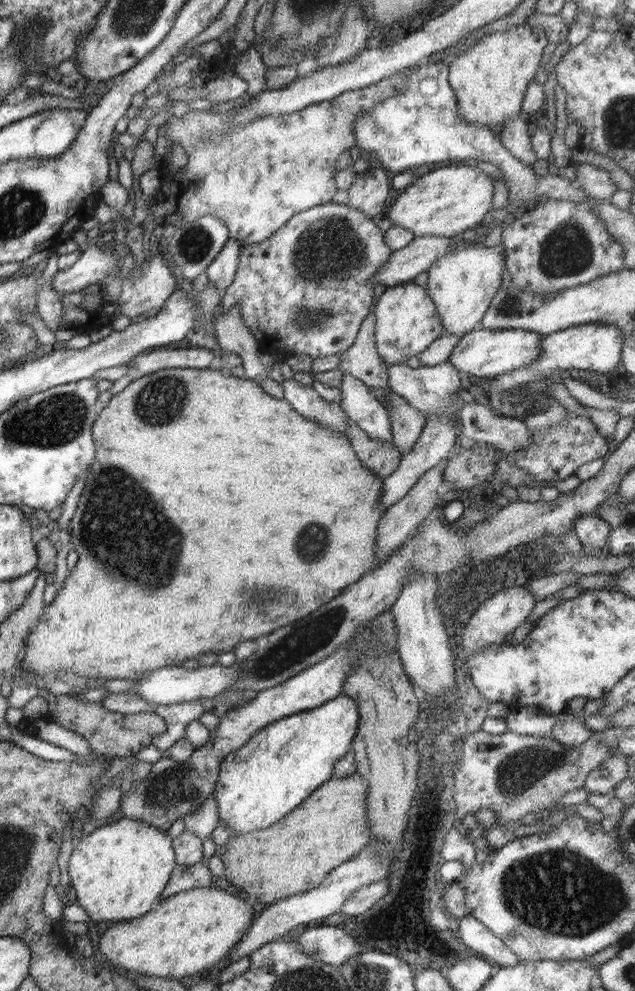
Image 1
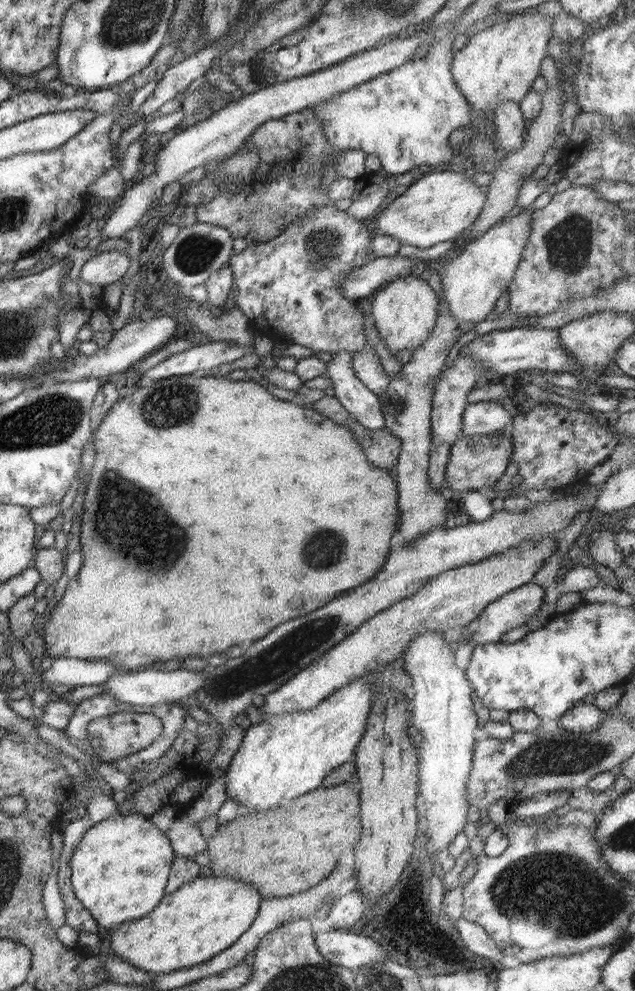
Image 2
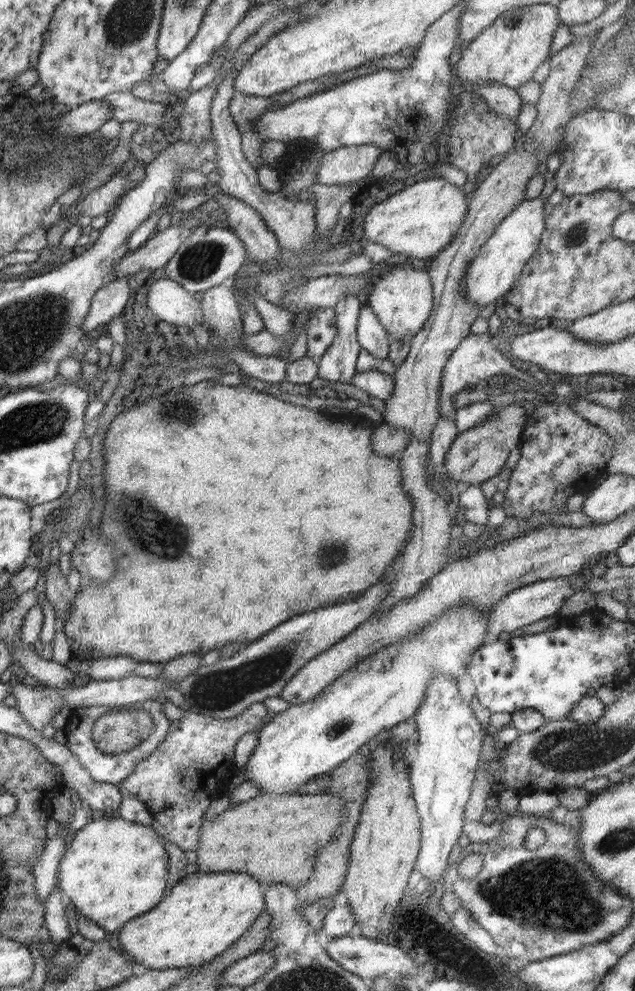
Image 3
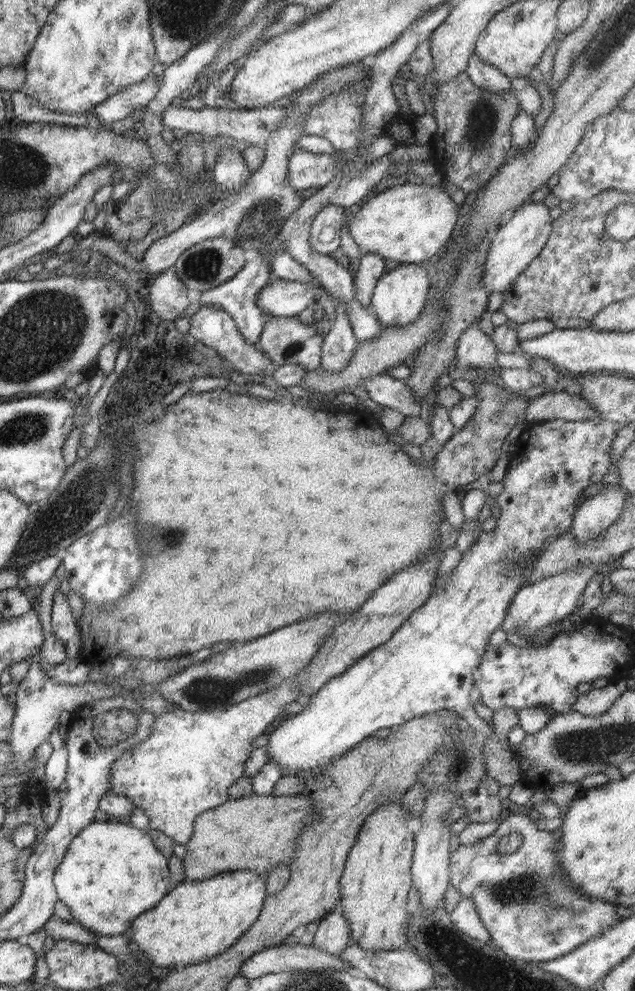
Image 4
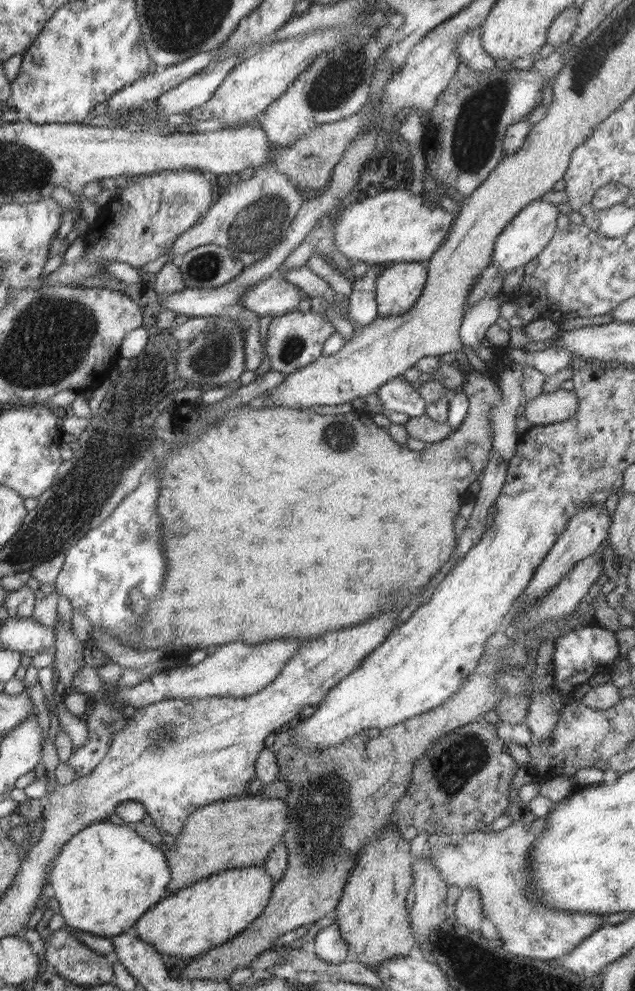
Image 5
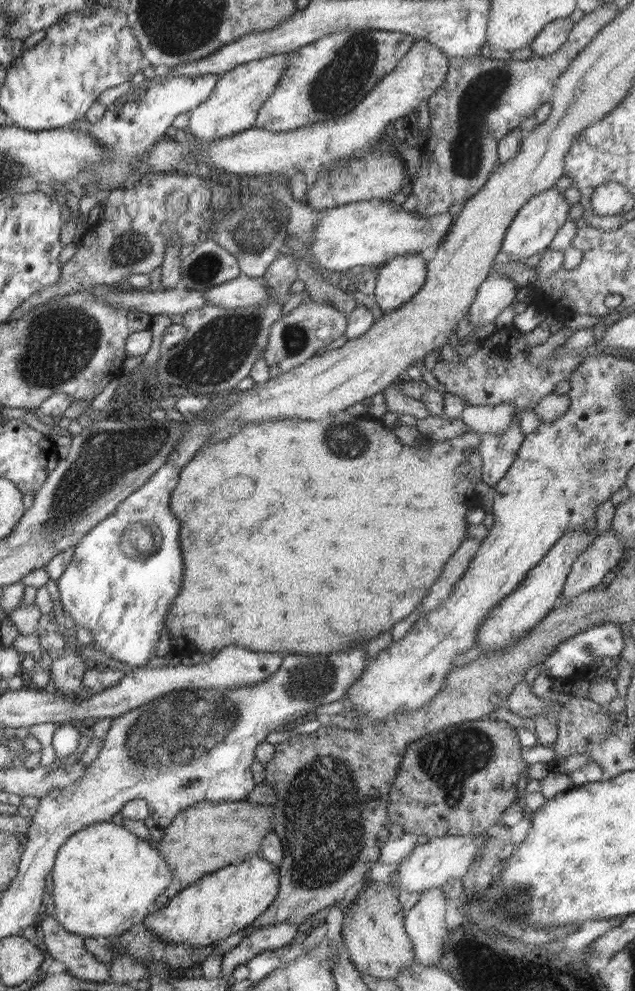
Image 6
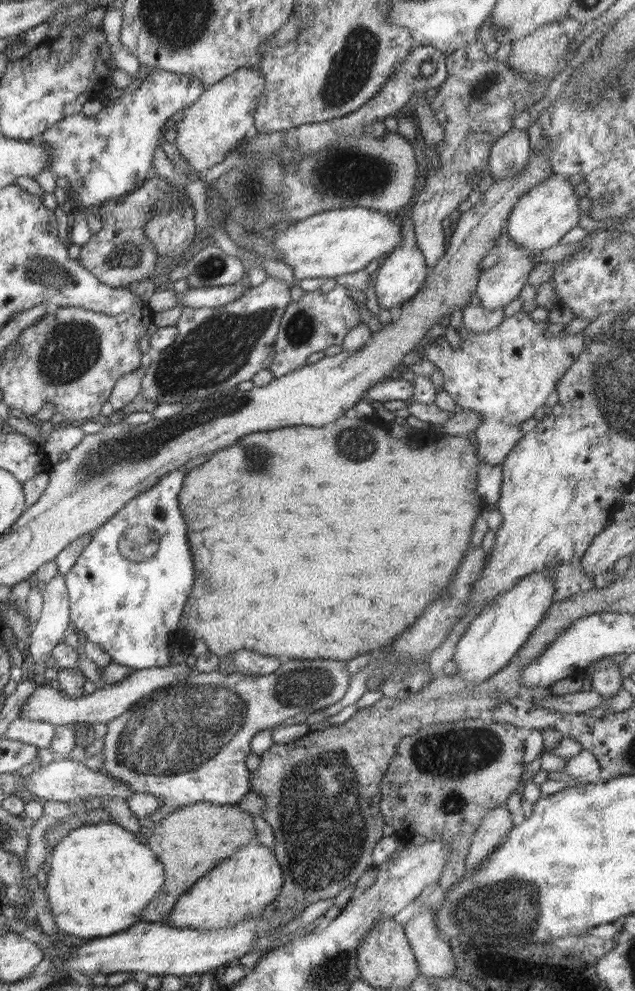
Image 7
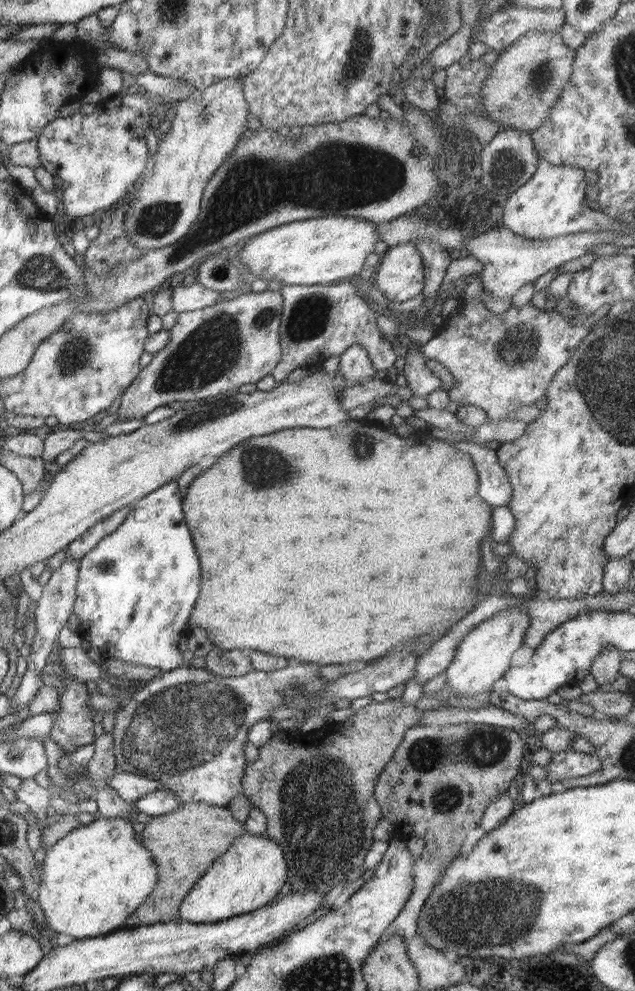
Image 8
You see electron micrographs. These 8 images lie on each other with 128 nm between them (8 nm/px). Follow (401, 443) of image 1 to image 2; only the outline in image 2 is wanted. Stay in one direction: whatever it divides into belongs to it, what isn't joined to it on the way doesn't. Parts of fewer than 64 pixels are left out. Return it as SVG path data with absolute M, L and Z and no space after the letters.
M430 271L431 275L427 280L427 283L437 292L439 296L438 302L440 302L438 310L438 320L434 327L433 333L430 338L421 344L412 355L412 358L407 363L403 364L401 372L394 378L390 378L389 385L386 390L379 394L379 399L382 405L382 412L385 418L385 427L390 430L394 436L397 436L402 442L402 450L397 456L398 460L394 466L395 485L397 486L397 507L399 508L399 524L398 528L404 537L402 545L412 542L417 539L421 534L433 529L434 527L445 527L446 516L448 516L449 509L446 500L440 494L439 490L433 490L429 486L429 480L427 470L429 469L429 453L432 448L431 441L431 406L434 392L434 382L437 380L438 373L443 370L447 363L448 353L451 351L451 346L455 342L455 338L461 335L459 331L456 335L456 328L458 328L458 321L454 319L454 315L450 313L448 309L448 302L443 298L443 292L441 292L442 283L439 282L439 274Z

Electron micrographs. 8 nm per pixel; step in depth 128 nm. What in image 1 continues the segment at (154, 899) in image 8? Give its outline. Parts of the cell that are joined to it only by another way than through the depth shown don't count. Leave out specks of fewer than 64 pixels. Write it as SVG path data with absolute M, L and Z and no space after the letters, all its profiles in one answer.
M356 772L346 778L332 777L324 782L302 806L288 814L288 818L268 828L250 834L234 834L220 852L226 871L223 880L235 884L240 892L247 892L262 903L274 903L318 886L336 866L354 858L371 843L371 828L367 819L367 791L364 779Z

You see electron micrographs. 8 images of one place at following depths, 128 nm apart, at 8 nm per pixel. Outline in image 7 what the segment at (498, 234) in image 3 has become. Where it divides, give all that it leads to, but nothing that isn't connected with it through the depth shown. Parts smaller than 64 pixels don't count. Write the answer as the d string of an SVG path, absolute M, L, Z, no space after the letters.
M552 172L546 181L538 187L530 189L524 197L518 199L514 205L504 230L508 237L522 249L528 251L542 251L559 244L560 240L572 228L578 226L580 219L579 196L575 192L576 186L570 184L570 178Z

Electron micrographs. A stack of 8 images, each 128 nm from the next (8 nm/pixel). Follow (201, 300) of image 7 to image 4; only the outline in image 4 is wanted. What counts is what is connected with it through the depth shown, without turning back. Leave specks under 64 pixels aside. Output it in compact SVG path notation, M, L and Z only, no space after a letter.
M278 279L270 282L259 292L256 306L264 315L294 317L306 308L324 311L324 315L334 325L336 306L332 304L329 292L318 283L292 282Z

